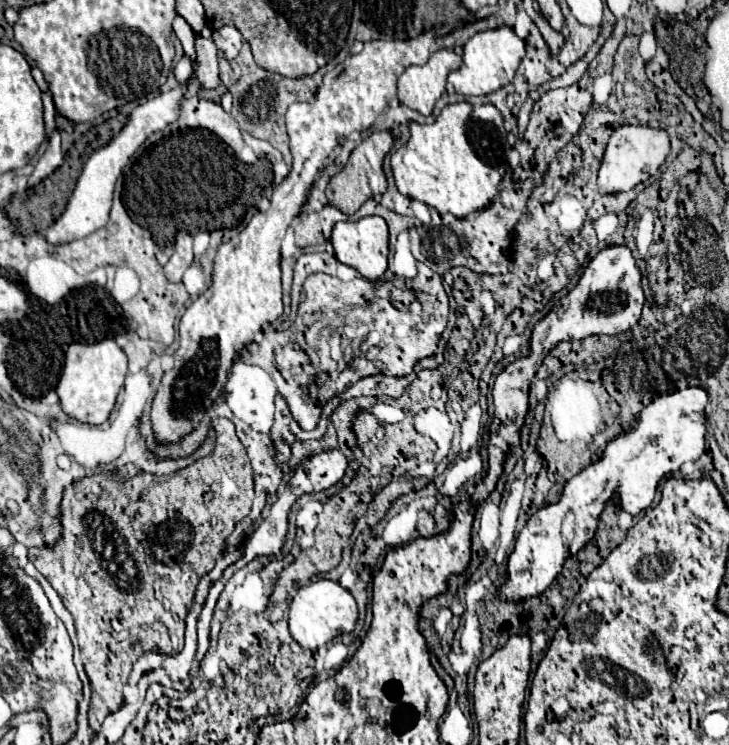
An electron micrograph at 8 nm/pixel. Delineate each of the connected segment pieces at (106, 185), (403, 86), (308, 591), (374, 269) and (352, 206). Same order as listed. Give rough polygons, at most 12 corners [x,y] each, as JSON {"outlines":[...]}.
{"outlines":[[[186,87],[138,105],[90,155],[64,213],[44,231],[60,245],[108,223],[122,167],[178,119]],[[438,49],[398,79],[398,99],[430,115],[462,57]],[[336,581],[300,587],[290,633],[318,649],[350,633],[356,601]],[[382,217],[336,223],[330,237],[340,263],[376,281],[386,271]],[[376,131],[326,189],[346,215],[386,192],[382,167],[392,135]]]}

